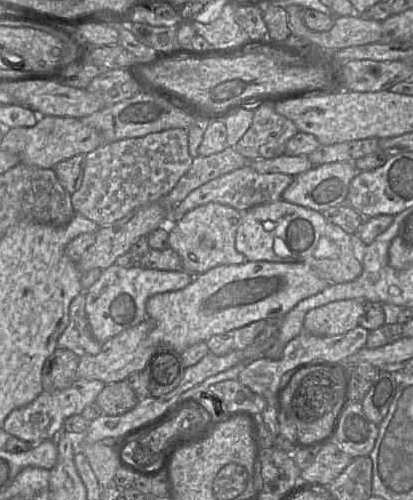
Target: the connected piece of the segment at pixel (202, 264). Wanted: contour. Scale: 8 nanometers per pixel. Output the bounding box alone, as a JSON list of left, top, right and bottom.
[165,203,246,274]

